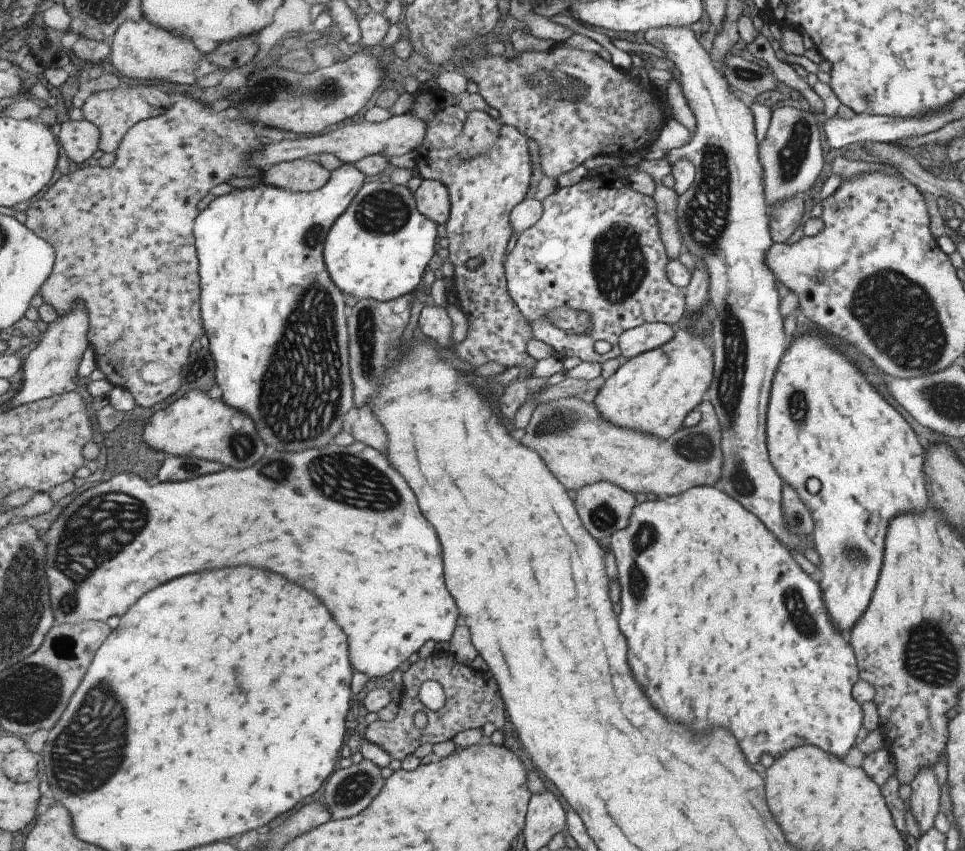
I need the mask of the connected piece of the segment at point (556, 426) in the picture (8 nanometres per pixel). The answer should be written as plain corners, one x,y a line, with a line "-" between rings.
567,396
535,406
521,444
527,444
549,464
549,472
565,484
565,490
575,491
603,480
634,496
641,493
664,498
689,488
714,485
719,472
723,472
717,412
706,399
696,410
700,413
697,424
680,427
669,438
659,440
647,432
613,426
599,416
593,402

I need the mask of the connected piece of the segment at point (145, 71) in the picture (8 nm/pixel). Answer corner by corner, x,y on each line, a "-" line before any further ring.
149,19
124,22
110,42
112,51
109,62
124,76
149,82
163,80
185,87
192,86
197,81
203,54
200,48
193,41
175,36
171,31
158,27

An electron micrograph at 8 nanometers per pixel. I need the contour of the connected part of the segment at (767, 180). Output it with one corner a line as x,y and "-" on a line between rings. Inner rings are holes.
785,106
771,111
769,128
763,140
757,144
757,160
761,166
761,186
765,204
770,207
775,202
801,196
819,176
824,164
819,140
819,126
811,110

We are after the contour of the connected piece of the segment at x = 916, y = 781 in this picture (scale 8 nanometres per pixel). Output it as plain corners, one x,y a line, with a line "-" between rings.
933,766
919,768
915,778
909,782
911,793
906,799
907,807
917,822
919,834
925,834
933,827
935,815
941,812
938,802
940,787
936,781

